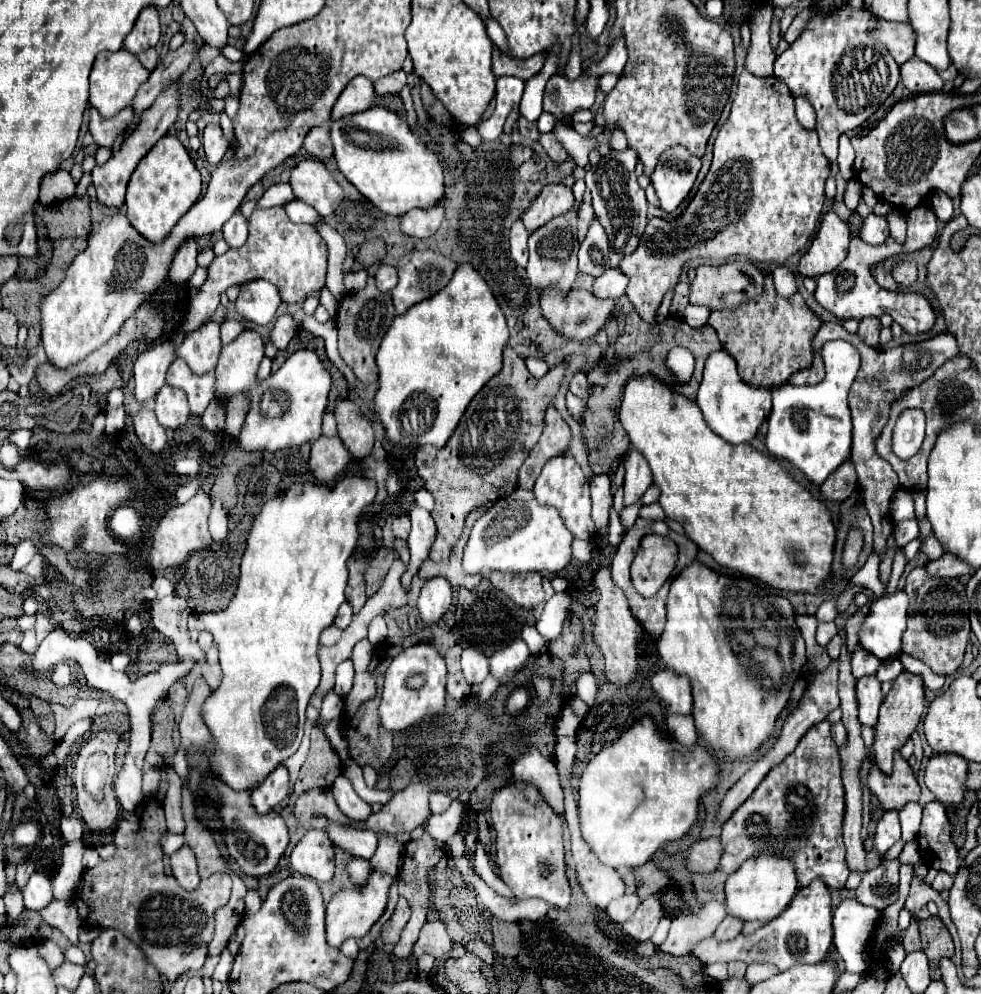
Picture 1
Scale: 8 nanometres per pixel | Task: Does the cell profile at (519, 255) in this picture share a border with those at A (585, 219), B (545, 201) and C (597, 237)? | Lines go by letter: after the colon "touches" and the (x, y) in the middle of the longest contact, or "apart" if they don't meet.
A: apart
B: touches (524, 226)
C: apart

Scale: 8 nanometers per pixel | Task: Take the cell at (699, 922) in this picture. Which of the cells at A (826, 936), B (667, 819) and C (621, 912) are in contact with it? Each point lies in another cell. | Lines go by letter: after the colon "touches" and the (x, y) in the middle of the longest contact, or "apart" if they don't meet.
A: touches (698, 941)
B: apart
C: apart

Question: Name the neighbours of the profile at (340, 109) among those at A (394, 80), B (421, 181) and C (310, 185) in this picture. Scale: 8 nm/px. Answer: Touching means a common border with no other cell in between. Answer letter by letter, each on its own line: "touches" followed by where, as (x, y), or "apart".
A: touches (374, 89)
B: touches (353, 113)
C: apart

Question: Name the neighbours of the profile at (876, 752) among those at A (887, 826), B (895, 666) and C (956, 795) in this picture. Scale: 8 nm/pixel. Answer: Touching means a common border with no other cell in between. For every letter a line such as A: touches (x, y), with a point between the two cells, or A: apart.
A: apart
B: touches (897, 675)
C: apart

